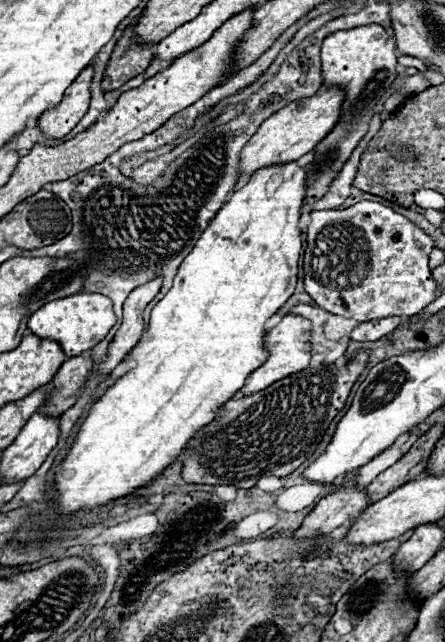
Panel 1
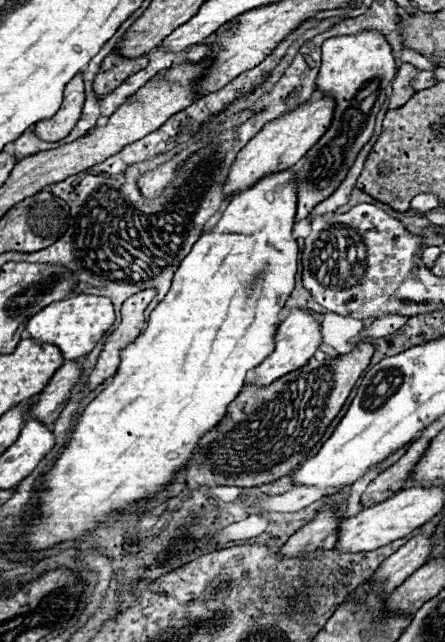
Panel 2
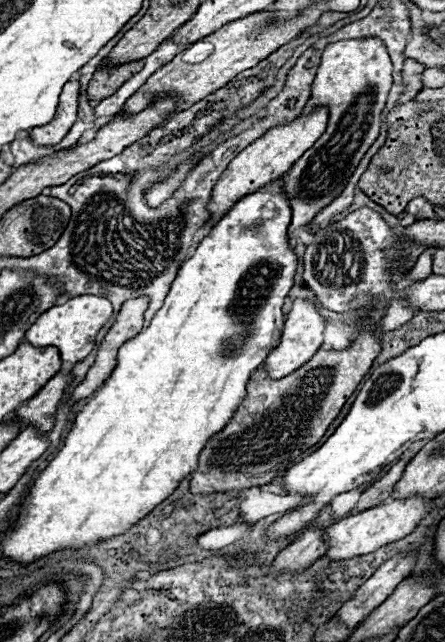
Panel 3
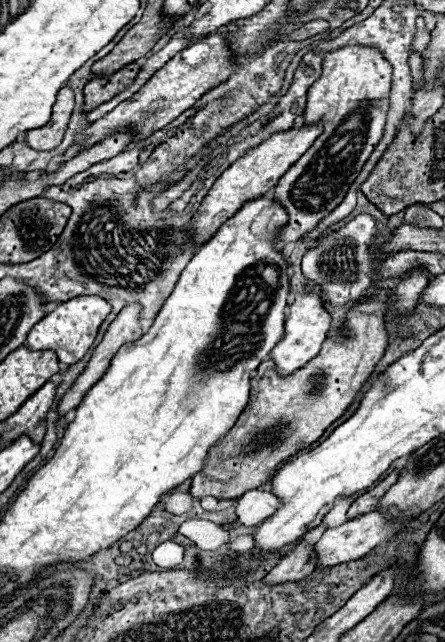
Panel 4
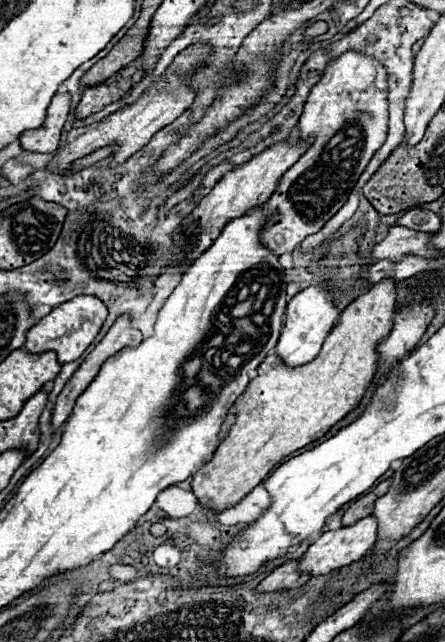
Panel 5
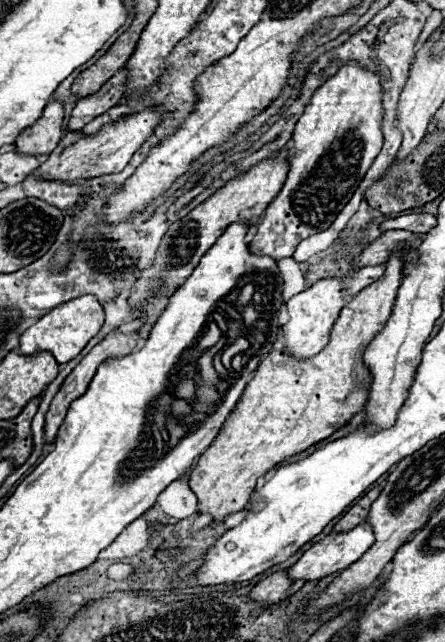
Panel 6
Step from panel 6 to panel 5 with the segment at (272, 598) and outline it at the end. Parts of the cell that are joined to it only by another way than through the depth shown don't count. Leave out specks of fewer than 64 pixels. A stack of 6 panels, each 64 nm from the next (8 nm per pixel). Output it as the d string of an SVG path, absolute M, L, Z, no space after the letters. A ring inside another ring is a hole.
M300 558L298 560L288 560L286 564L274 568L256 586L256 592L276 592L276 590L284 590L284 588L300 588L310 578L310 574L298 572L298 566L300 566Z

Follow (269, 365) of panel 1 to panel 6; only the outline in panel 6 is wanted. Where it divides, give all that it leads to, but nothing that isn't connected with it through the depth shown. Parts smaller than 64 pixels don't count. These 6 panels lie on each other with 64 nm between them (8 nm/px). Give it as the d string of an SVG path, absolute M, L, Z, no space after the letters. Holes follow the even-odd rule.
M378 264L378 266L360 268L360 270L352 272L350 276L344 276L344 278L324 278L324 280L316 282L314 286L310 286L308 290L292 296L286 302L290 320L286 322L286 326L282 326L282 330L284 330L284 350L292 358L296 358L296 360L306 360L306 358L316 356L328 344L330 330L332 330L332 326L334 326L340 310L362 288L366 288L372 282L376 282L384 274L384 268L386 268L386 264Z

